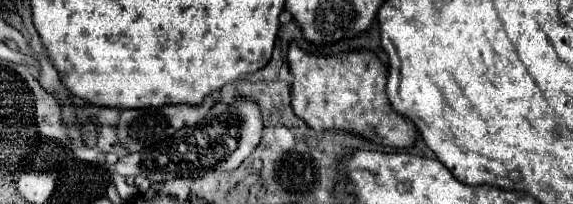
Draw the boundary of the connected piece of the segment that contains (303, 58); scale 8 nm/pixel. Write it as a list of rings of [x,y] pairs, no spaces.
[[[291,43],[289,47],[289,69],[293,75],[293,111],[297,117],[301,117],[313,131],[345,131],[345,133],[357,133],[367,141],[373,141],[377,145],[387,147],[403,147],[409,149],[415,143],[417,127],[401,117],[389,103],[385,85],[387,85],[387,67],[377,59],[371,51],[355,51],[355,53],[343,53],[341,57],[315,57],[297,47],[297,43]]]

